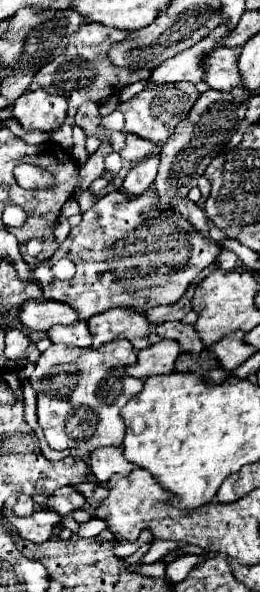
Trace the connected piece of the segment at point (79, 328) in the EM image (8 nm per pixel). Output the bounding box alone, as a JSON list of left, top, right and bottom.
[47,323,93,347]

